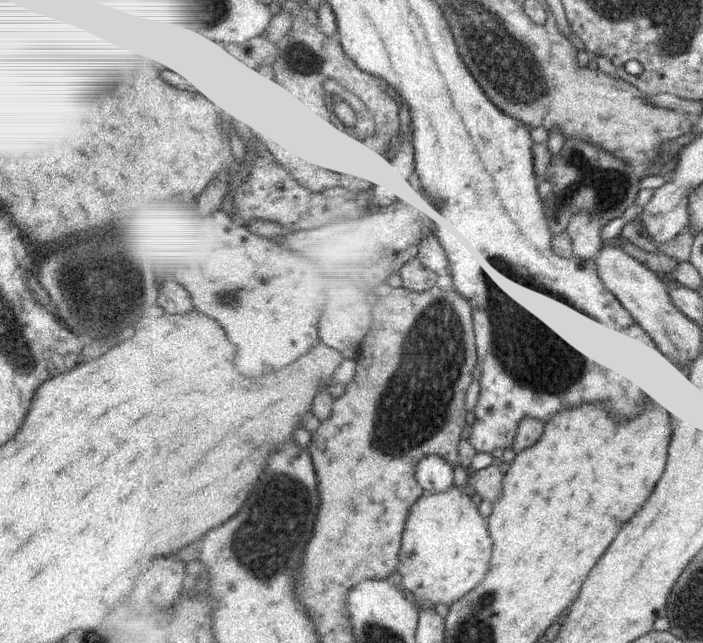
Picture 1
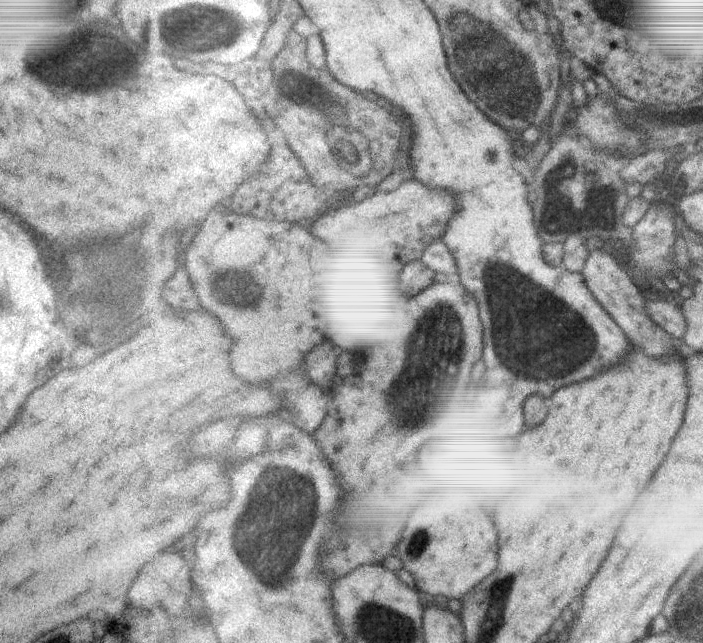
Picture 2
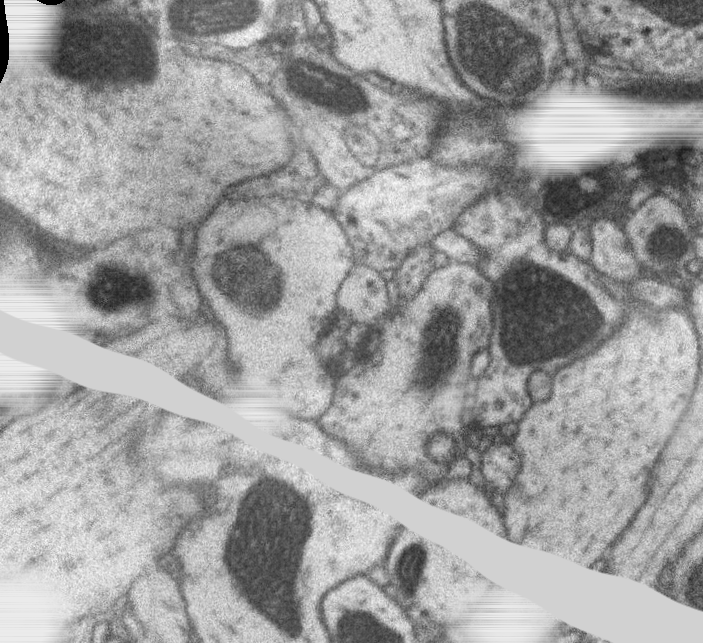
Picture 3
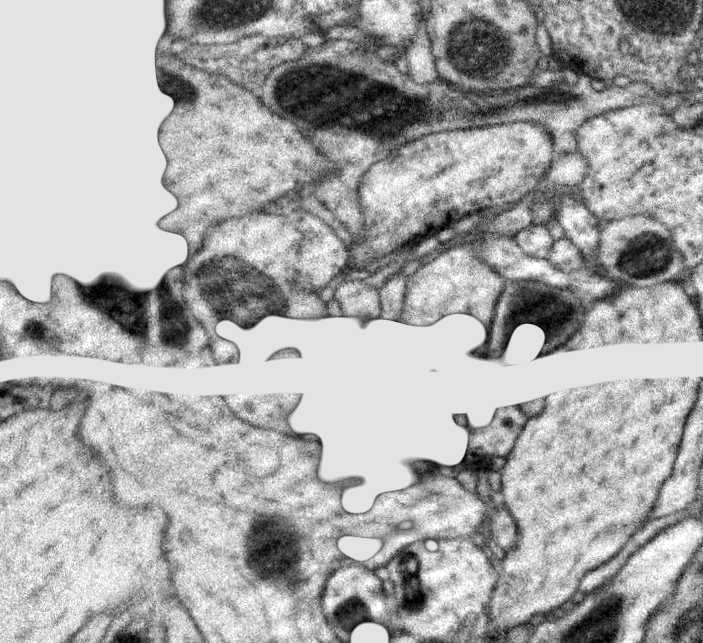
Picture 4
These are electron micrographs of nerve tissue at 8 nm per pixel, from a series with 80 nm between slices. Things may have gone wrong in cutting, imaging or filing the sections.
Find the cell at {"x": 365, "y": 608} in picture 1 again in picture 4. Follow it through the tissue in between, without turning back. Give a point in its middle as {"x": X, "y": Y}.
{"x": 354, "y": 602}

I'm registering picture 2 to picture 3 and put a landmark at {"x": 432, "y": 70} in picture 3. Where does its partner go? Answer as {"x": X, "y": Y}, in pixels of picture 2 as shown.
{"x": 427, "y": 82}

